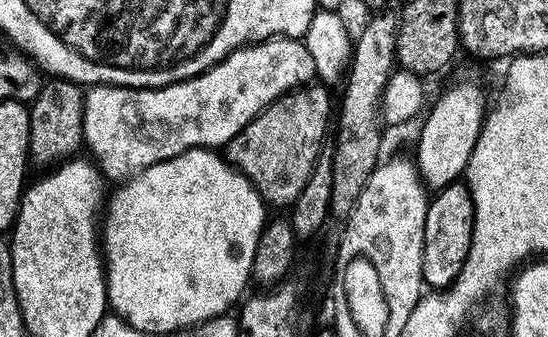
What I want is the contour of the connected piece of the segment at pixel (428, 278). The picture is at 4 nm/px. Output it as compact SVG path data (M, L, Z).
M456 182L430 201L425 218L425 250L423 251L423 283L428 289L452 288L469 258L471 234L475 229L475 207L466 183Z

